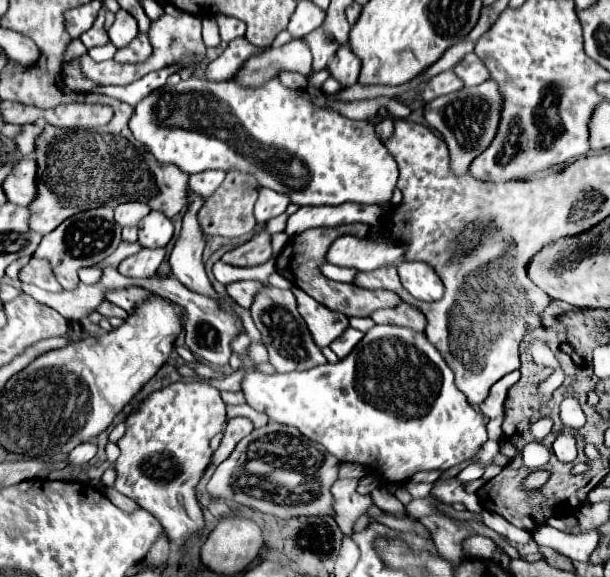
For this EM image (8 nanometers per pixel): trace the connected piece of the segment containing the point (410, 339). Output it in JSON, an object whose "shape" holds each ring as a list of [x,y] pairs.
{"shape":[[[374,325],[360,341],[358,345],[344,357],[340,359],[338,363],[324,363],[324,365],[318,365],[318,367],[312,367],[312,369],[306,369],[306,371],[294,371],[294,373],[274,373],[274,375],[268,375],[268,373],[262,373],[258,371],[258,365],[250,359],[248,355],[248,347],[250,347],[252,339],[248,337],[248,333],[244,329],[240,329],[240,333],[230,341],[230,349],[232,349],[232,355],[238,355],[240,361],[242,361],[242,369],[246,371],[244,379],[242,379],[242,393],[246,397],[246,403],[250,407],[254,407],[256,411],[262,411],[266,413],[272,421],[276,423],[284,423],[284,425],[292,425],[296,429],[300,429],[300,433],[304,433],[304,437],[316,441],[316,443],[322,443],[340,463],[360,463],[360,465],[366,465],[366,467],[374,467],[374,469],[380,469],[382,477],[390,483],[404,483],[408,481],[416,471],[428,471],[428,469],[438,469],[438,471],[446,471],[448,467],[454,467],[466,459],[470,459],[478,447],[482,443],[488,441],[488,435],[486,435],[486,423],[484,423],[484,417],[482,413],[478,413],[466,399],[466,395],[454,385],[454,373],[452,369],[444,363],[444,359],[440,357],[440,353],[432,347],[432,343],[426,339],[424,333],[414,333],[410,329],[404,329],[404,327],[394,327],[394,325]]]}

